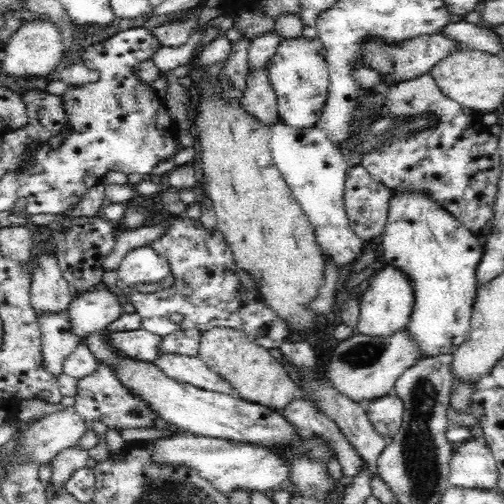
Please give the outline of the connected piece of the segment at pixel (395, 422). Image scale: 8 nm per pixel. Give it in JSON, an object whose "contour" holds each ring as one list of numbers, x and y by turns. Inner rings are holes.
{"contour":[[394,392,373,399,367,409,368,418,373,424,374,430,391,439,403,423,404,407,402,399]]}

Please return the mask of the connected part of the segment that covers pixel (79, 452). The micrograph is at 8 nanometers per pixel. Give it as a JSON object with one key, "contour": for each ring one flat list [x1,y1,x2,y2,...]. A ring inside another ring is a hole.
{"contour":[[77,444,56,454,55,458,51,460,53,469,50,484,65,486,72,473,75,473,79,468,86,467,88,458,90,458,88,451]]}

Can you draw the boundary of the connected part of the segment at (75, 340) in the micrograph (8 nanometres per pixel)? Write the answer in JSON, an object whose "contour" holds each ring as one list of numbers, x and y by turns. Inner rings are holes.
{"contour":[[68,308,57,313,42,313,37,321,41,330,42,368,57,378,63,372,66,358,83,342,70,327]]}

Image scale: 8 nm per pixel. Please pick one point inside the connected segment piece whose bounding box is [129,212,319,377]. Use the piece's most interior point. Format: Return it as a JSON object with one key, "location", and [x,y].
{"location":[210,290]}

